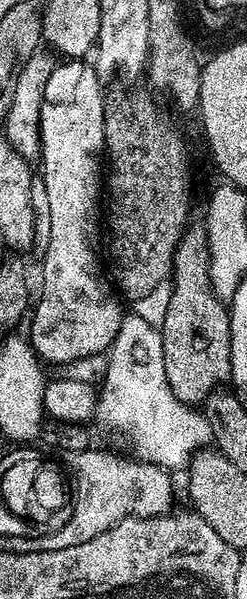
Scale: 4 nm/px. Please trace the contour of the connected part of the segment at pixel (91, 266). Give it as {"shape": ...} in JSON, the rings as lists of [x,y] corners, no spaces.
{"shape":[[[82,59],[62,61],[55,71],[46,76],[46,88],[42,90],[42,109],[39,122],[42,124],[42,175],[40,181],[48,193],[48,218],[50,240],[42,255],[42,296],[32,307],[29,316],[30,335],[28,342],[43,364],[77,364],[79,359],[101,356],[120,333],[124,308],[118,304],[119,296],[112,290],[111,280],[104,270],[104,263],[94,252],[90,230],[98,219],[98,194],[104,191],[104,167],[94,155],[102,155],[106,145],[106,113],[108,104],[102,100],[102,83],[99,72]]]}

